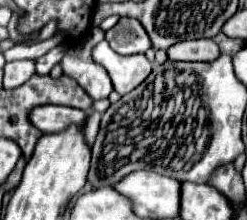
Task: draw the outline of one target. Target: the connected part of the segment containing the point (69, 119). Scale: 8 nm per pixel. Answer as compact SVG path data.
M54 104L36 106L28 114L28 120L32 122L32 126L42 130L44 134L62 132L70 124L84 128L84 118L86 118L86 112L82 112L82 110L68 108L68 106L54 106Z

